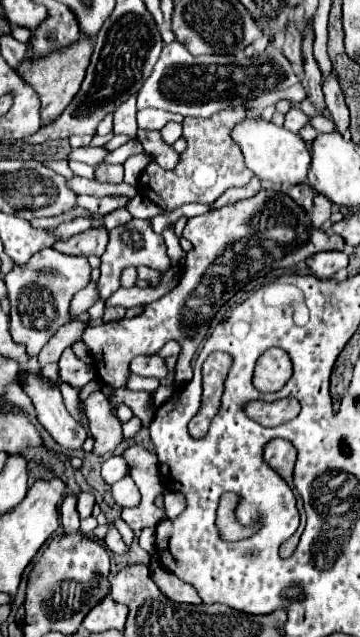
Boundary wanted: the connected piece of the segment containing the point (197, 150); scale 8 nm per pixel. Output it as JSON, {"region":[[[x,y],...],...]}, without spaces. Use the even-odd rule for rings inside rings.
{"region":[[[243,105],[223,109],[209,119],[185,117],[183,139],[187,141],[187,149],[181,153],[177,167],[165,171],[159,165],[149,165],[139,177],[139,193],[155,205],[161,205],[165,211],[171,211],[183,203],[211,205],[229,187],[245,187],[251,181],[253,173],[245,167],[241,147],[231,137],[235,125],[241,123],[245,117],[247,113]]]}

